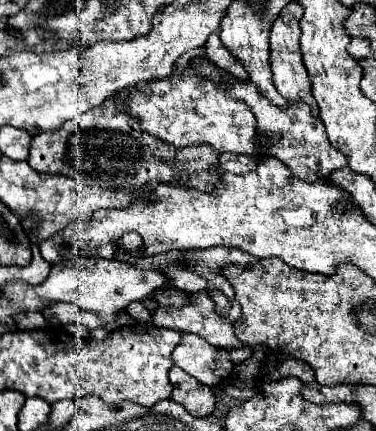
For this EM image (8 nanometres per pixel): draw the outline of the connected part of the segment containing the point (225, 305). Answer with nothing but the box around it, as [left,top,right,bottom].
[209,289,229,315]

